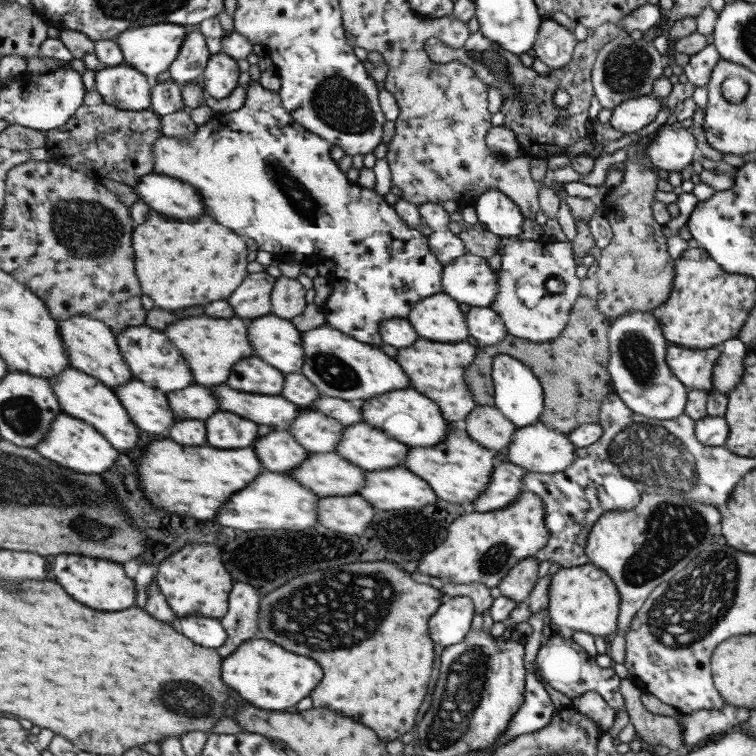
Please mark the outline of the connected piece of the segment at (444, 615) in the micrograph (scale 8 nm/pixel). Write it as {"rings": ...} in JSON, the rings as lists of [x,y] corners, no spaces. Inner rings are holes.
{"rings":[[[470,596],[452,597],[429,621],[432,639],[442,648],[463,643],[472,630],[476,613],[476,605]]]}

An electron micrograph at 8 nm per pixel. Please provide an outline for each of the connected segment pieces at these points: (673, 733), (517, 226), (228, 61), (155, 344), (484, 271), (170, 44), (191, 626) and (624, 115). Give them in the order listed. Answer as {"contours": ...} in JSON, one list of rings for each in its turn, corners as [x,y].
{"contours":[[[[627,678],[621,679],[620,691],[625,700],[624,708],[628,714],[628,722],[633,726],[635,734],[647,744],[667,746],[675,749],[682,742],[682,726],[677,719],[670,716],[651,714],[640,702],[640,691],[635,683]]],[[[489,190],[474,201],[478,219],[488,231],[500,237],[512,237],[523,232],[521,207],[507,194]]],[[[219,52],[209,60],[202,84],[211,97],[221,100],[231,96],[231,92],[239,86],[239,76],[241,72],[237,60]]],[[[141,325],[124,328],[117,333],[117,337],[120,351],[123,352],[124,359],[128,361],[129,368],[137,379],[145,381],[149,386],[163,393],[179,392],[196,384],[188,361],[164,331]]],[[[469,252],[444,265],[444,292],[457,302],[479,307],[490,307],[498,298],[500,271],[489,266],[489,260]]],[[[163,23],[148,27],[132,28],[116,38],[125,56],[125,64],[144,72],[151,80],[161,72],[170,70],[173,62],[185,46],[188,36],[188,27],[181,24]]],[[[203,615],[186,616],[178,619],[178,629],[191,640],[207,648],[219,648],[227,642],[228,634],[220,619]]],[[[651,94],[623,100],[610,110],[608,123],[619,132],[637,132],[657,116],[661,102],[664,103],[664,98],[657,99]]]]}

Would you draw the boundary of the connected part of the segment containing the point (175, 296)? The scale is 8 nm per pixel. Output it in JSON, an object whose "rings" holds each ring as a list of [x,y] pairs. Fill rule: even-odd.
{"rings":[[[150,212],[144,223],[136,226],[133,235],[136,273],[145,288],[144,294],[151,296],[157,307],[168,311],[227,300],[248,275],[249,250],[245,240],[209,214],[181,222],[167,220],[159,214]]]}

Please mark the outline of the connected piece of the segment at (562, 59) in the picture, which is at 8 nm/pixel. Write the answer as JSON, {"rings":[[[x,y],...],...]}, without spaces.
{"rings":[[[551,18],[544,19],[540,26],[534,56],[550,69],[558,69],[573,60],[573,31]]]}

